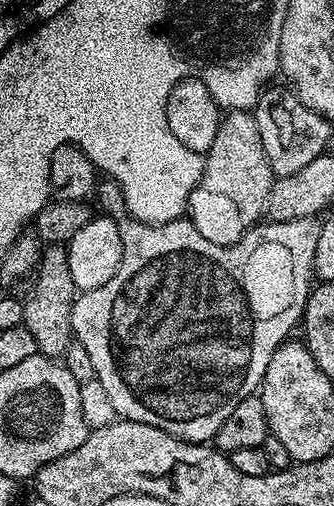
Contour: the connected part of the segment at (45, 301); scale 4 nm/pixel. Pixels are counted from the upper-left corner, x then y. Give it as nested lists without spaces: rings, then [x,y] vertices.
[[[61,246],[46,247],[41,253],[41,262],[37,265],[31,295],[24,301],[25,318],[23,323],[27,330],[31,330],[40,355],[54,358],[64,357],[74,339],[71,314],[73,313],[73,303],[77,301],[78,295],[75,282],[71,282],[68,251]]]

